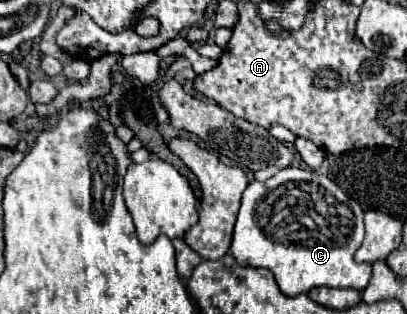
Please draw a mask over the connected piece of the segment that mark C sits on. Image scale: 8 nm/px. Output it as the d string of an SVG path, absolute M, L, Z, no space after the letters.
M286 167L280 173L276 173L268 181L252 181L248 183L242 205L238 211L238 219L234 225L234 239L230 253L242 267L266 267L274 273L278 287L282 293L296 297L298 293L308 293L312 287L352 287L352 289L366 289L370 277L372 277L372 265L370 263L356 263L354 253L360 247L364 239L364 223L362 223L362 207L350 199L340 187L336 187L332 181L326 185L326 193L330 193L336 203L344 203L352 211L352 219L336 217L338 221L330 221L328 235L308 229L300 223L294 225L270 225L274 219L274 205L280 197L286 195L288 183L300 183L300 173L306 173L304 169Z

